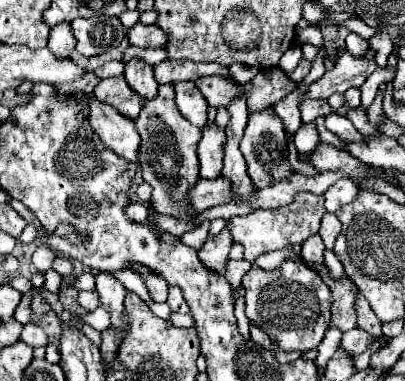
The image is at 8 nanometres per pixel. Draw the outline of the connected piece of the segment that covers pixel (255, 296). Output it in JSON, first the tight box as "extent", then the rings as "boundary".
{"extent":[243,259,331,351],"boundary":[[[285,259],[281,267],[271,271],[253,265],[243,277],[243,285],[247,317],[263,327],[281,349],[309,351],[321,343],[331,321],[331,289],[319,271],[299,259]]]}

